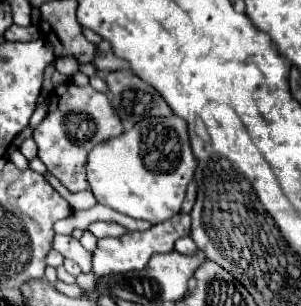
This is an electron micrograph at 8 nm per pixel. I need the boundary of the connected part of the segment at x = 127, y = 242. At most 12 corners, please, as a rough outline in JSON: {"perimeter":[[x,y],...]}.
{"perimeter":[[191,217],[79,239],[99,277],[139,271],[155,253],[195,255]]}

